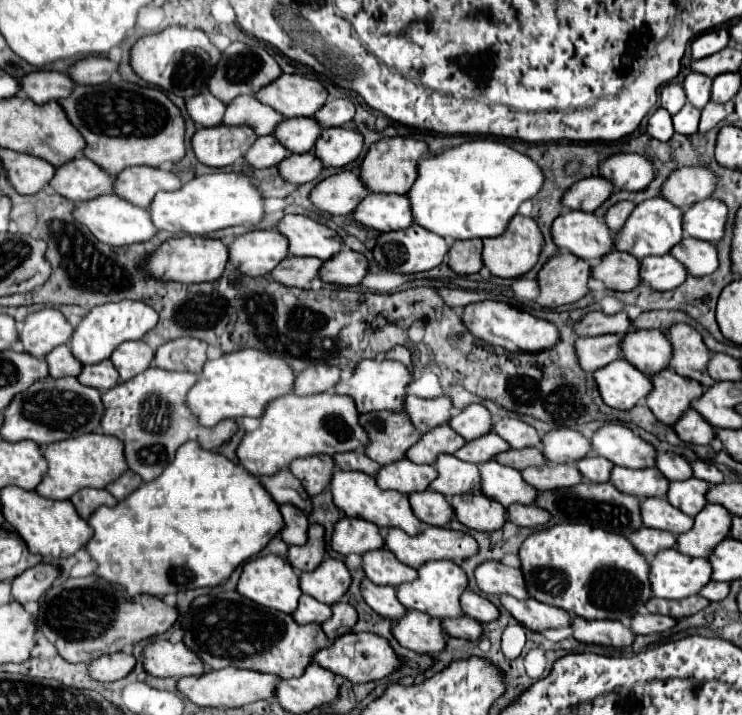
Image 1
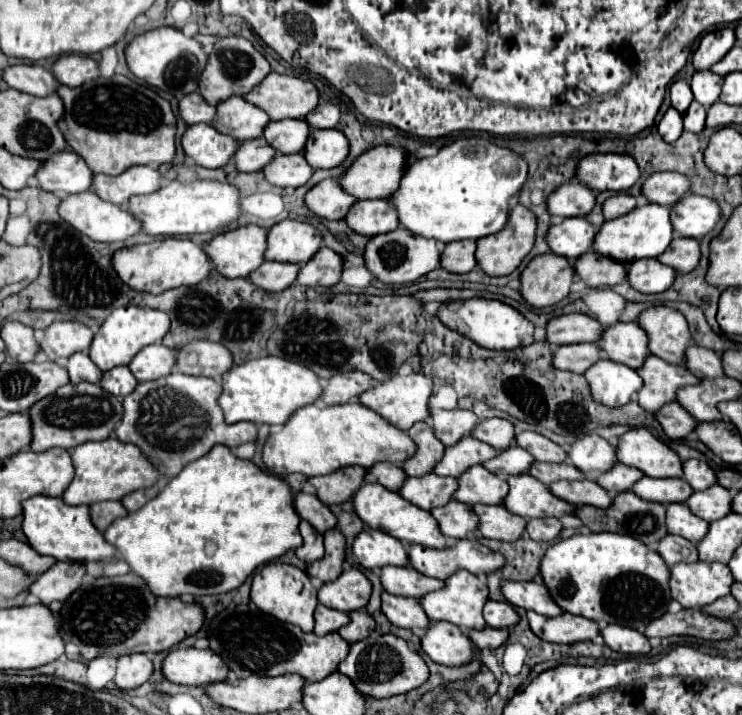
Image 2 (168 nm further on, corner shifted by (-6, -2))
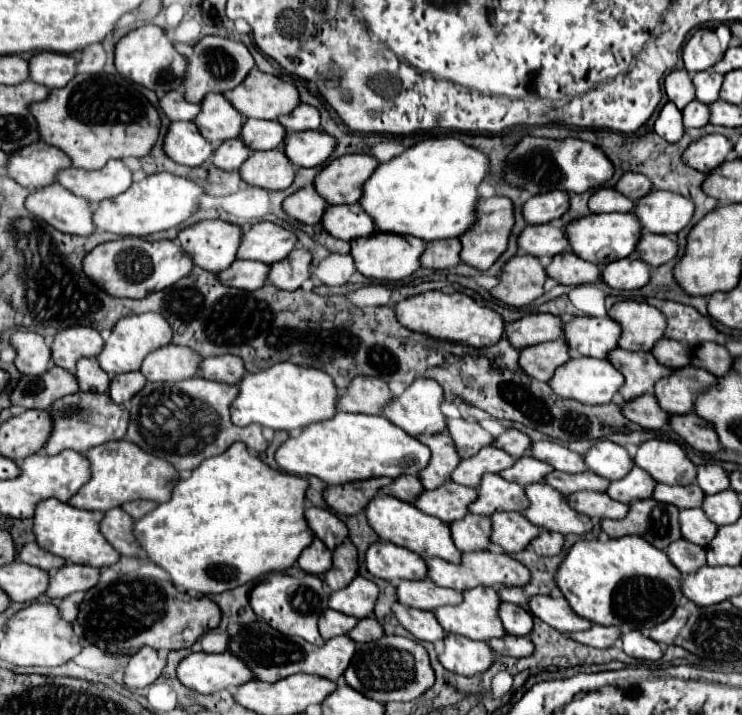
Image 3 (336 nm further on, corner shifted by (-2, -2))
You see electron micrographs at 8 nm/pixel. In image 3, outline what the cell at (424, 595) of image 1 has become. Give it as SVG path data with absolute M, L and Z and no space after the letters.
M478 586L464 592L464 602L458 606L442 606L434 614L448 634L460 634L470 640L492 640L506 634L500 624L500 596L494 588Z

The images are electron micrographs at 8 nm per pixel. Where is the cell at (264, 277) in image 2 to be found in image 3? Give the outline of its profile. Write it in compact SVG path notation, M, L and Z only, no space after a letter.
M236 260L236 262L232 262L230 270L222 270L218 274L218 278L226 286L234 286L234 288L242 288L242 290L258 290L268 280L268 266L264 262Z

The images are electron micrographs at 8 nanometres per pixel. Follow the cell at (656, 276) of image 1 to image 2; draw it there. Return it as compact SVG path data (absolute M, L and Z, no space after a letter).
M636 260L628 268L628 282L632 288L644 294L660 294L672 286L676 280L676 270L662 264L660 260Z

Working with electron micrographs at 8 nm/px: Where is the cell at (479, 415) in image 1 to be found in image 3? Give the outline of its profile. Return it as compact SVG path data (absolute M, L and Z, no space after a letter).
M510 428L510 430L506 430L506 434L496 438L496 446L514 458L522 458L526 454L528 446L532 446L532 440L524 432Z

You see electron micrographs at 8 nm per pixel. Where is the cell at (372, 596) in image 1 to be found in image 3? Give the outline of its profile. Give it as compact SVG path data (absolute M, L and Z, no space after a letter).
M394 604L392 606L396 618L400 620L400 624L412 632L418 640L426 640L426 642L438 642L446 636L444 628L440 626L440 622L436 622L434 612L424 612L424 610L416 610L404 604Z

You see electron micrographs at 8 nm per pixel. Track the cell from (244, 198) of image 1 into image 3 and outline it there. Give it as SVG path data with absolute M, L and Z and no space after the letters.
M168 172L152 174L140 182L134 182L126 192L118 194L116 198L106 198L104 202L98 202L92 212L92 222L96 222L98 232L104 230L120 236L148 236L160 230L174 228L190 218L198 208L196 198L200 198L202 194L204 190L186 178Z

